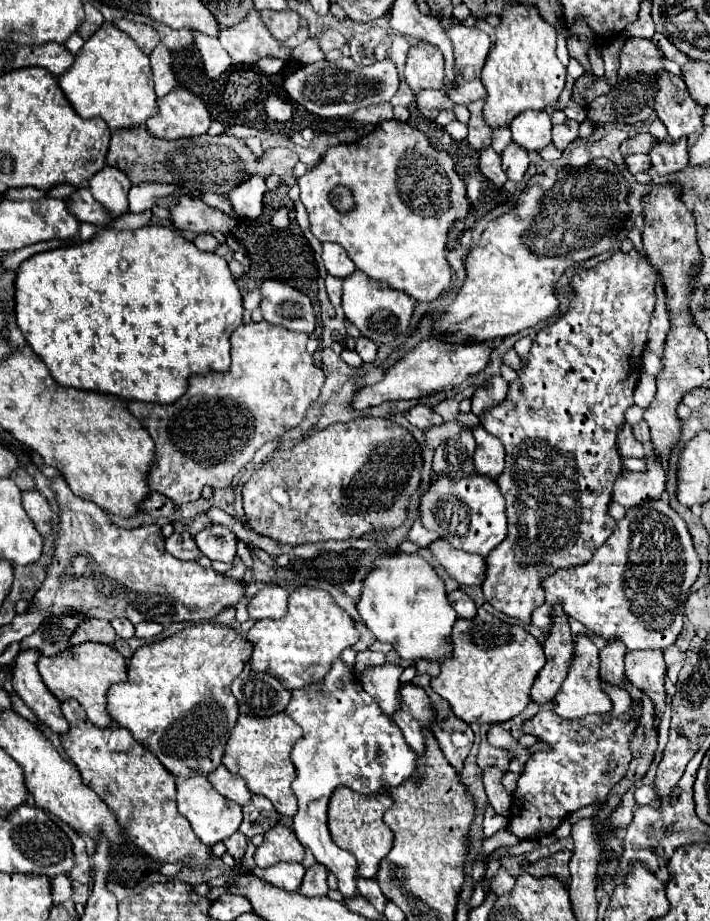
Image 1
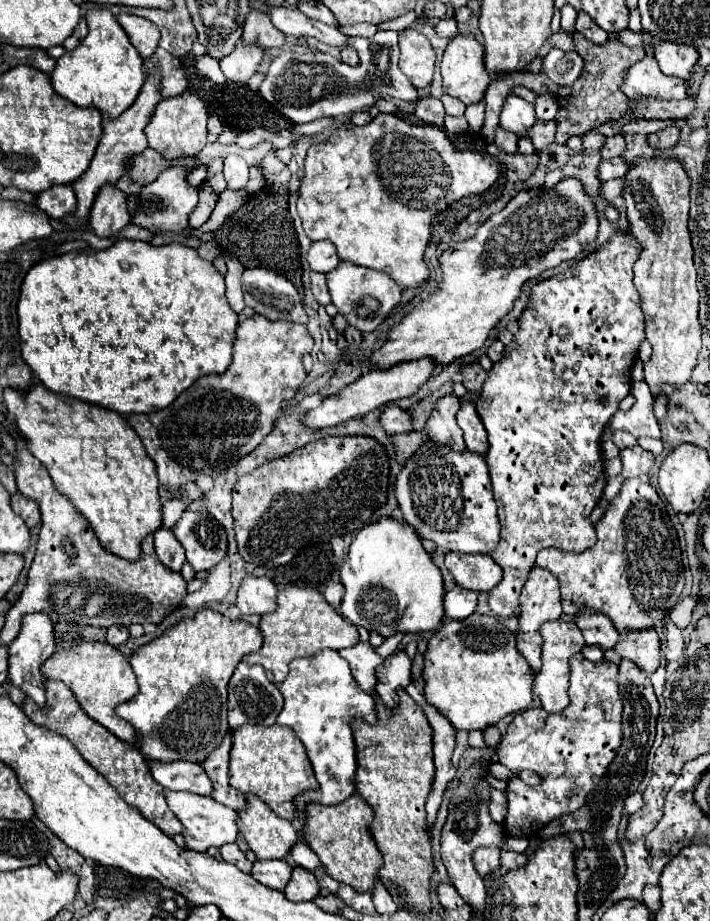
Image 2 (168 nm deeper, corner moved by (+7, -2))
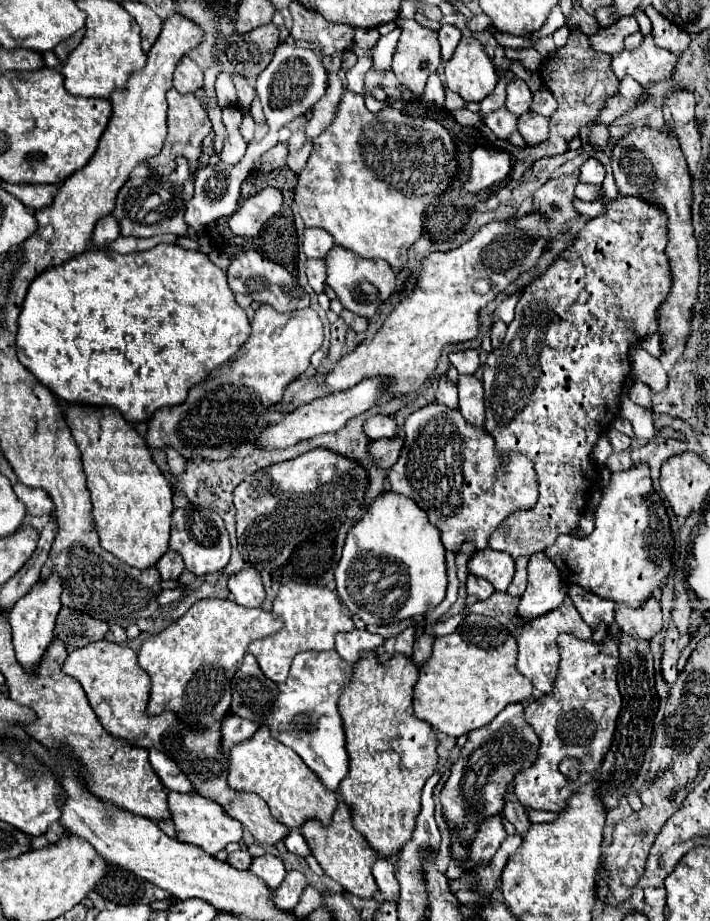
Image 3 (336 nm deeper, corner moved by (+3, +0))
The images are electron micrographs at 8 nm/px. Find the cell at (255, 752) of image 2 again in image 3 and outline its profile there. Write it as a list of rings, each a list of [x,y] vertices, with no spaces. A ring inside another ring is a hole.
[[[260,725],[258,731],[246,739],[246,743],[240,743],[234,747],[234,751],[230,751],[228,783],[232,789],[258,793],[268,803],[272,815],[288,829],[300,829],[300,825],[312,817],[326,825],[330,823],[338,805],[336,793],[326,791],[322,781],[306,767],[306,763],[302,763],[300,755],[278,743],[266,725]]]

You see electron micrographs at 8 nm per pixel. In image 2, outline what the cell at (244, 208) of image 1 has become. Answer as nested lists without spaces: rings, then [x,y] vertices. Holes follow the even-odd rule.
[[[228,155],[224,159],[224,177],[230,189],[240,189],[246,187],[248,183],[248,165],[242,157],[238,155]]]

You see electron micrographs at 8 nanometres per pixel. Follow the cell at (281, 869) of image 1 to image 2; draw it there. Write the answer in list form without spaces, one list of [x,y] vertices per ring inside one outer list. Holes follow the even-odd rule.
[[[266,859],[266,861],[256,861],[252,867],[252,877],[260,881],[262,885],[270,889],[282,891],[286,883],[290,881],[292,867],[284,859]]]

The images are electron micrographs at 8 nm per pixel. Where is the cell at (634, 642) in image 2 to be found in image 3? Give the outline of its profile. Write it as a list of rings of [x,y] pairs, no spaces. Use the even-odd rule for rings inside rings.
[[[650,599],[646,607],[622,607],[616,605],[616,623],[624,635],[632,635],[650,641],[662,631],[662,611],[656,599]]]

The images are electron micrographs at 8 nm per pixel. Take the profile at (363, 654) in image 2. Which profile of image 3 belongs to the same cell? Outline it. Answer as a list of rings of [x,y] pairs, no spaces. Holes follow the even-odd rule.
[[[354,629],[350,633],[338,633],[336,635],[336,651],[338,655],[348,663],[358,663],[364,653],[376,651],[384,643],[382,635],[368,633],[366,629]]]

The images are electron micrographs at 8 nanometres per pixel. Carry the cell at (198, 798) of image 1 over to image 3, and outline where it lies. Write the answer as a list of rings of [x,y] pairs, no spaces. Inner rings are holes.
[[[168,793],[168,807],[172,811],[172,821],[176,825],[176,837],[178,841],[192,843],[202,847],[206,853],[216,855],[220,849],[224,849],[228,843],[238,843],[242,839],[242,823],[232,819],[222,807],[218,807],[216,801],[202,797],[200,793]]]

